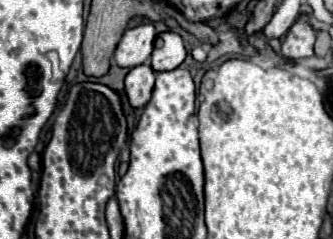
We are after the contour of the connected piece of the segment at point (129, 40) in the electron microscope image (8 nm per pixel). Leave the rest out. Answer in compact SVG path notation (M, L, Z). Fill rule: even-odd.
M151 23L127 29L115 51L117 65L133 69L137 65L147 63L151 57L151 51L153 51L155 37L157 37L157 31Z

